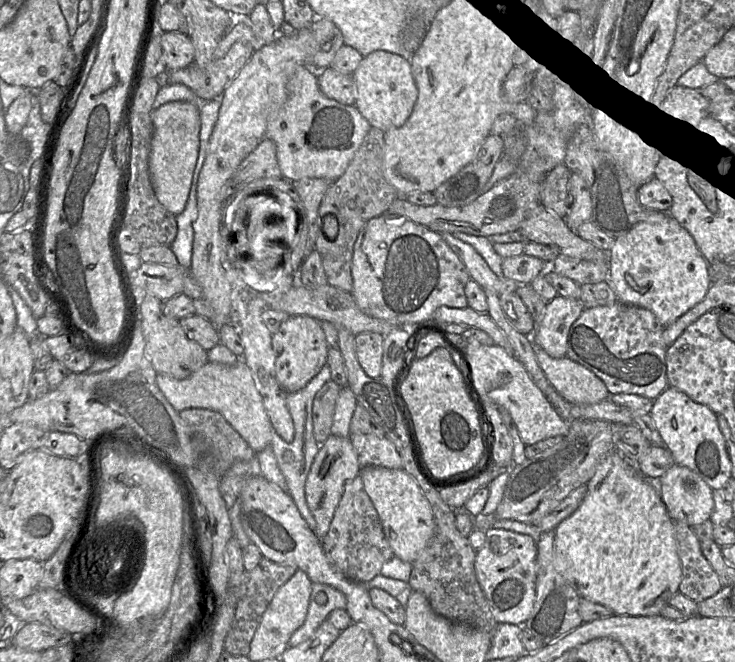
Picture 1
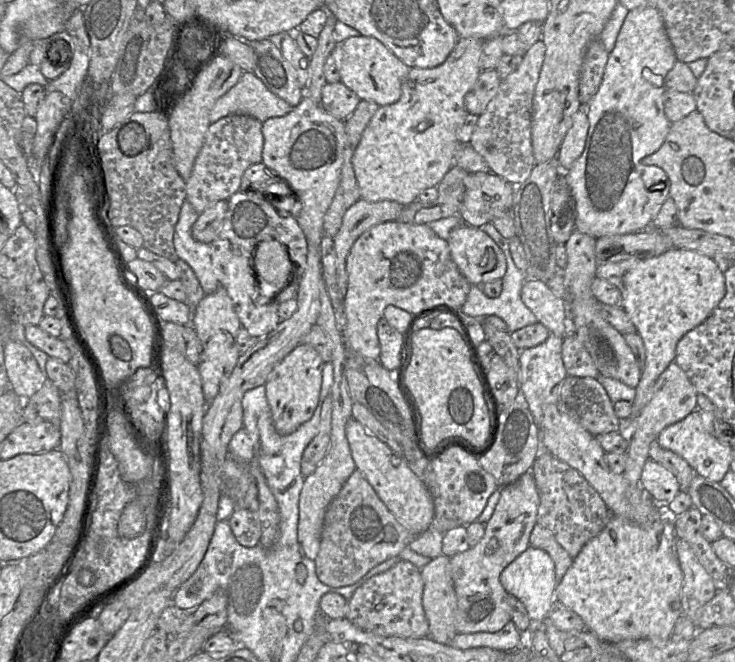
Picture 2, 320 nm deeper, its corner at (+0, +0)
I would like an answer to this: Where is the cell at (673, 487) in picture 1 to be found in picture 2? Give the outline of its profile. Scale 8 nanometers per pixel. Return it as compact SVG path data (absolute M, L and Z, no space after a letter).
M648 459L644 464L640 484L660 505L668 505L681 491L681 486L675 475L651 459Z

